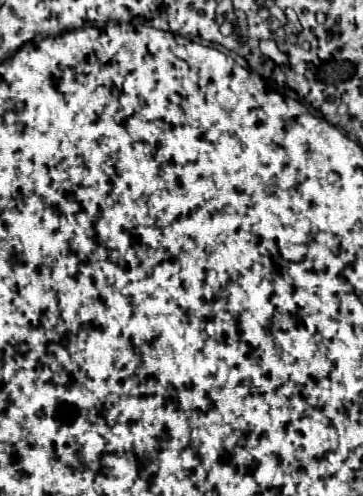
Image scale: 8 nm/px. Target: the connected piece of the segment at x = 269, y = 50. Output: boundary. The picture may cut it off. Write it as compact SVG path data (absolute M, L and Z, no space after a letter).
M260 41L260 51L262 51L266 57L270 57L272 61L276 61L278 65L288 65L288 55L284 55L284 53L276 47L276 43L262 43L262 41Z

